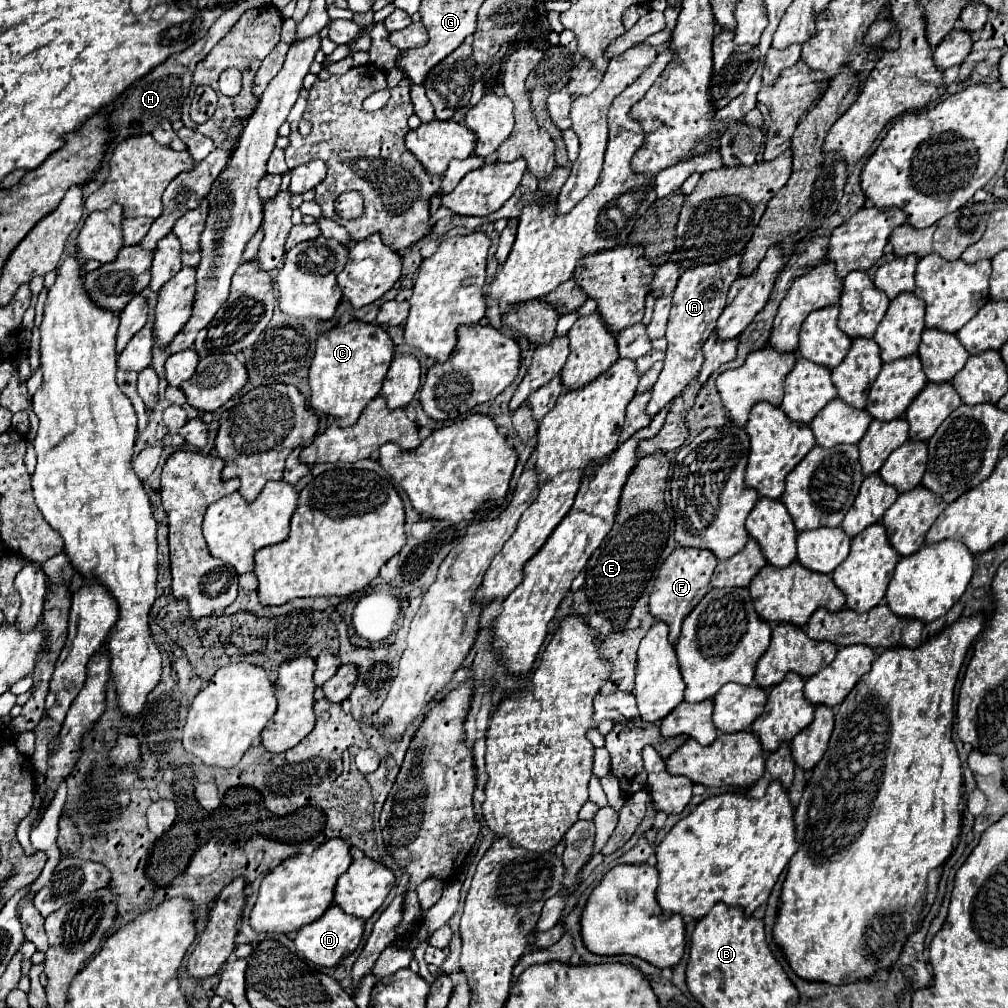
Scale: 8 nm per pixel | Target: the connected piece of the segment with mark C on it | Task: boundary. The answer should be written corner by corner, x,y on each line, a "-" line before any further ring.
350,321
344,327
334,327
318,337
316,355
308,369
310,407
316,413
340,419
342,427
358,421
362,409
380,393
384,375
392,363
394,349
390,335
374,323

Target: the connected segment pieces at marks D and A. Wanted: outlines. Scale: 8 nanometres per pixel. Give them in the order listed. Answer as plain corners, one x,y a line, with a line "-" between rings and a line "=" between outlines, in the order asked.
330,905
330,909
320,919
316,919
314,923
304,925
298,931
298,935
294,939
294,945
304,955
304,959
308,959
310,963
314,963
318,967
334,967
358,947
358,943
362,939
362,933
364,933
364,921
344,913
336,905
=
740,255
724,259
720,263
692,267
680,277
680,281
674,289
672,309
670,309
670,317
668,317
668,329
666,329
668,349
666,349
666,357
664,357
664,367
662,367
662,373
656,381
656,385
652,387
652,399
646,405
648,417
654,417
660,409
664,409
698,375
702,361
704,361
700,347
714,331
716,319
726,305
728,287
732,285
734,279
738,279
738,275
740,275

